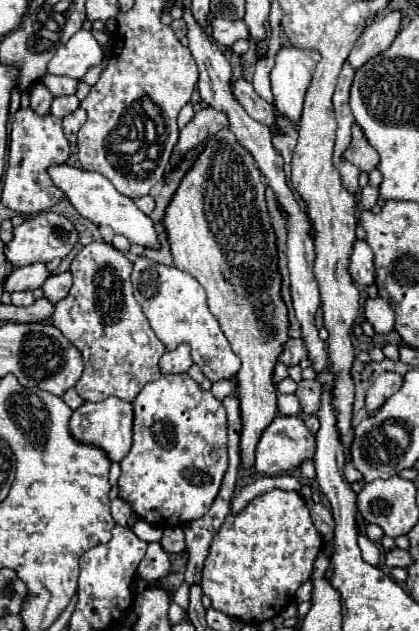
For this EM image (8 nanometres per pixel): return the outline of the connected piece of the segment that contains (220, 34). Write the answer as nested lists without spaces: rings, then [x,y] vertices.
[[[216,18],[212,20],[212,38],[222,44],[222,46],[232,46],[236,40],[240,38],[250,38],[248,30],[246,30],[246,24],[244,20],[222,20],[222,18]]]

